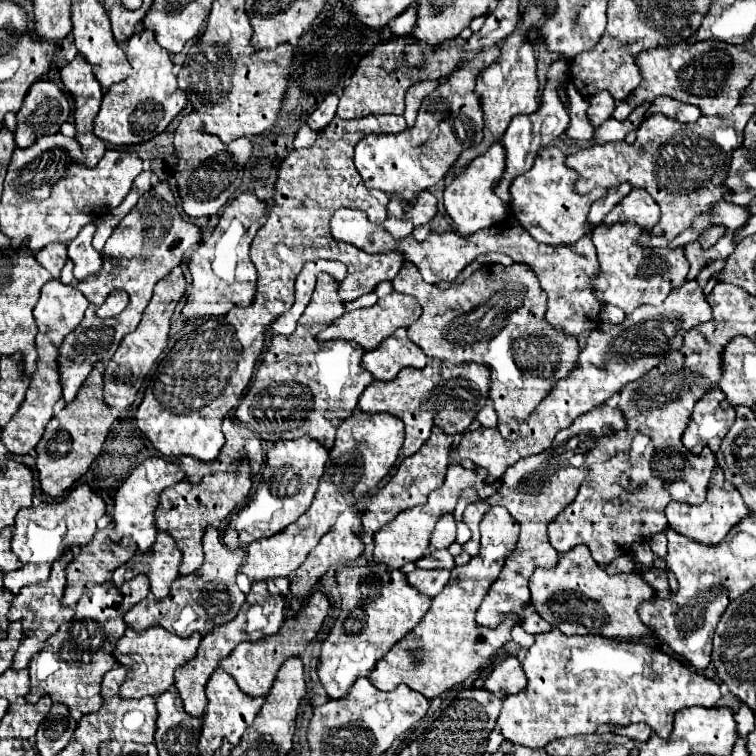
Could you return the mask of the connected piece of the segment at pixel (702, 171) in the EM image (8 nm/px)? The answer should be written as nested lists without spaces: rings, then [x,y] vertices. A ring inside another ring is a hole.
[[[652,113],[638,127],[638,139],[634,143],[592,145],[568,155],[566,167],[578,173],[574,183],[576,193],[588,193],[598,185],[608,187],[624,181],[634,189],[646,189],[662,211],[660,221],[650,229],[650,235],[662,235],[672,241],[682,229],[690,227],[696,215],[710,211],[712,205],[726,195],[726,191],[718,187],[724,187],[730,155],[716,141],[716,133],[720,133],[720,129],[732,129],[738,139],[742,137],[732,119],[722,121],[720,117],[702,115],[694,123],[680,123],[662,113]]]

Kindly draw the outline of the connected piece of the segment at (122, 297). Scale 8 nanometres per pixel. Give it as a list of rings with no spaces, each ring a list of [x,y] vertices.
[[[120,291],[110,293],[108,299],[104,301],[104,305],[98,307],[96,315],[102,317],[102,319],[106,319],[106,317],[114,317],[116,313],[122,313],[122,309],[124,309],[126,305],[128,305],[128,295],[126,295],[126,293],[120,293]]]

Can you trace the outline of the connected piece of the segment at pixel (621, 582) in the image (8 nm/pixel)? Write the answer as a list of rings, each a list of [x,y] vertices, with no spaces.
[[[578,545],[576,549],[570,549],[568,553],[560,553],[556,567],[552,569],[536,569],[530,577],[530,593],[532,593],[532,605],[536,613],[540,613],[542,619],[546,619],[552,627],[560,629],[566,635],[600,635],[608,639],[642,639],[650,635],[652,631],[642,625],[638,617],[638,605],[650,597],[654,597],[654,589],[644,581],[640,571],[634,573],[620,573],[620,575],[608,575],[602,567],[592,561],[588,547]]]

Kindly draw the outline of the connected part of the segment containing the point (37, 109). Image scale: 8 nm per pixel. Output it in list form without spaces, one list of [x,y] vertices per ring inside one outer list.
[[[36,81],[28,91],[28,97],[24,99],[20,113],[16,113],[16,131],[14,131],[16,147],[26,149],[32,143],[36,143],[36,139],[40,139],[42,135],[58,133],[60,125],[68,121],[68,117],[70,117],[70,103],[66,93],[52,81]]]

